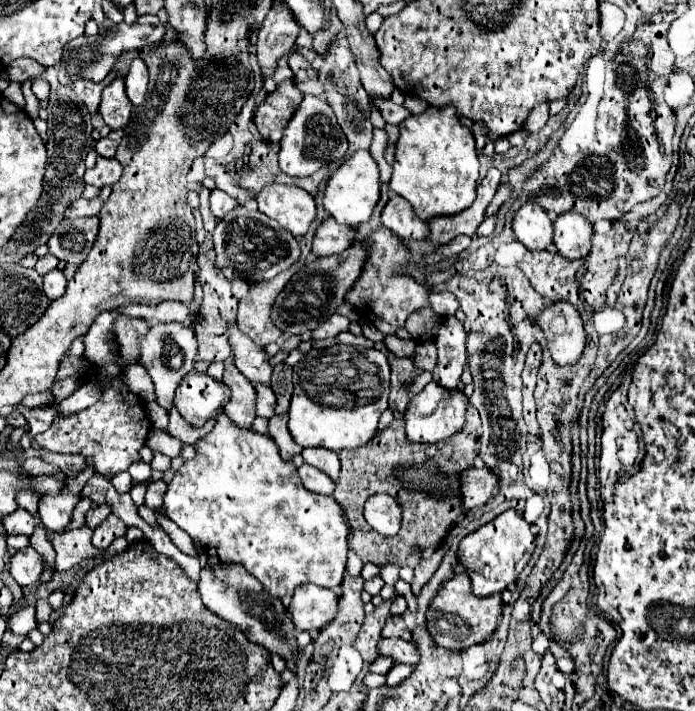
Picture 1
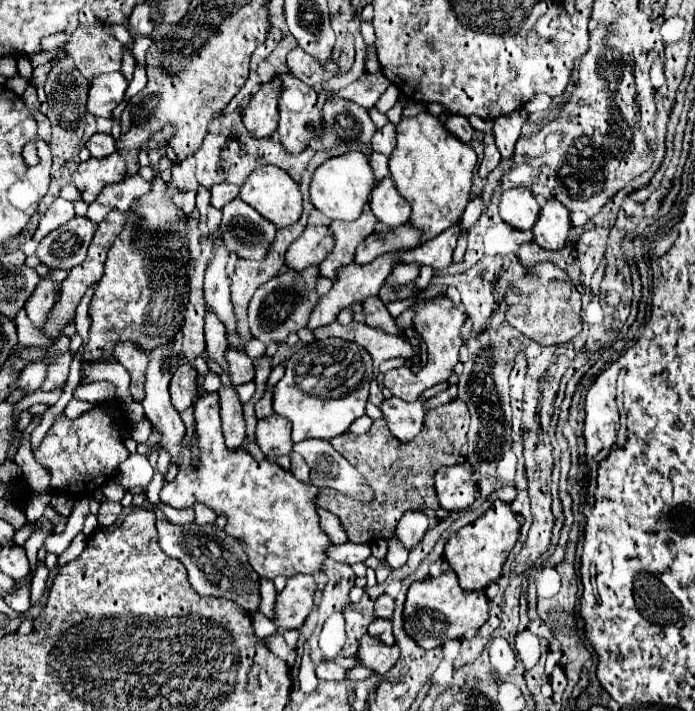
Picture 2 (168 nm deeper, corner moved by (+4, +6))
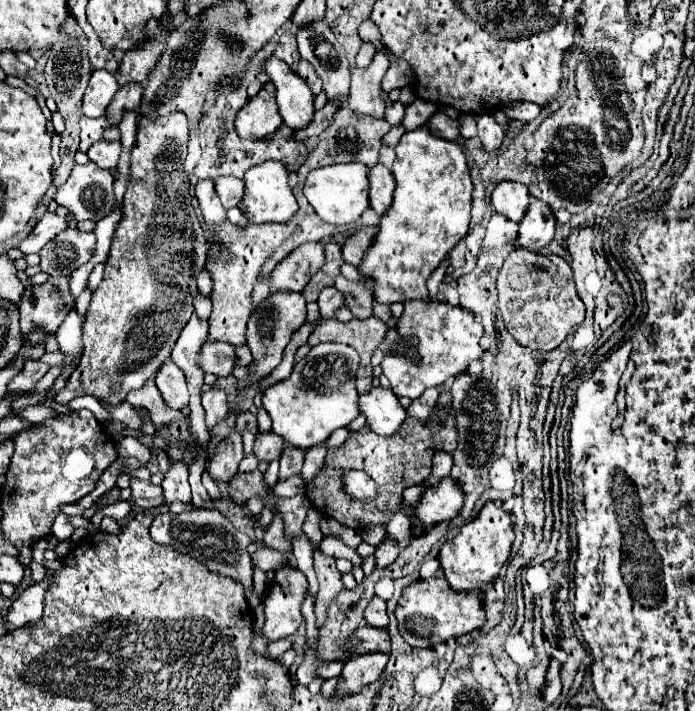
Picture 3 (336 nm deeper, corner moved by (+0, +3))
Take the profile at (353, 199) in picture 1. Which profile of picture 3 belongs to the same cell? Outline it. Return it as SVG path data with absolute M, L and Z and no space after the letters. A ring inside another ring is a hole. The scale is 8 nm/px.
M343 163L313 169L305 181L305 197L313 205L315 213L331 225L351 225L359 221L361 213L369 207L369 179L365 163Z

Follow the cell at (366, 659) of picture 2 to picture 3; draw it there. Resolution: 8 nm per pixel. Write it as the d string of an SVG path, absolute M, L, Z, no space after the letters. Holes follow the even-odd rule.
M369 653L369 655L359 655L359 657L349 659L341 673L345 681L337 687L335 693L337 695L359 693L365 685L379 679L387 661L389 661L387 653Z

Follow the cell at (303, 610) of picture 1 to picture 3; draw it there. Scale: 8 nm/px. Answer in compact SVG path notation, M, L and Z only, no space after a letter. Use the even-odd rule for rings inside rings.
M287 565L275 573L275 581L269 585L269 593L263 601L267 617L263 633L267 639L283 639L299 629L303 623L301 605L307 589L307 577L299 569Z

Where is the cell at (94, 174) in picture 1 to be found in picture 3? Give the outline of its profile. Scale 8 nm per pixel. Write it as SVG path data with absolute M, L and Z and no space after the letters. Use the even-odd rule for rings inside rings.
M95 163L75 165L67 183L55 193L55 201L67 207L77 221L99 221L109 215L115 205L113 183L115 173L109 169L101 169Z

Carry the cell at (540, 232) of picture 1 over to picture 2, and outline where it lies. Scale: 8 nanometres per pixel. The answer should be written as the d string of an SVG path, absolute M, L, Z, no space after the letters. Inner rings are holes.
M511 188L501 194L499 214L501 218L517 230L531 230L537 222L539 204L535 202L531 190L527 188Z

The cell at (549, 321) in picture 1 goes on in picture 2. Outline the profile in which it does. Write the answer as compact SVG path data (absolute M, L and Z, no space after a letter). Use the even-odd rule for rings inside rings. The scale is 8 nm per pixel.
M553 262L535 264L521 280L511 282L505 292L505 302L509 326L541 346L563 344L581 332L581 294L569 274Z

